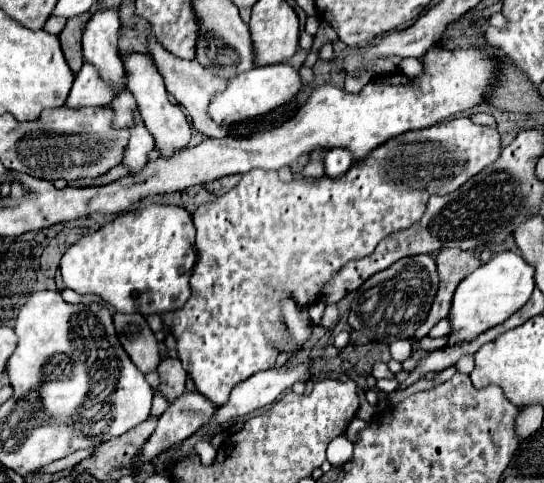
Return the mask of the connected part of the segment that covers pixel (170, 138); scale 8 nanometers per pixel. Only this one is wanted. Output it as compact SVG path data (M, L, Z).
M126 55L126 57L122 57L122 61L124 61L124 67L128 71L128 89L140 107L144 125L154 137L154 143L156 143L156 149L160 151L160 157L172 157L174 153L182 151L190 141L190 123L188 123L182 107L172 105L168 101L168 91L164 87L162 75L146 57Z

